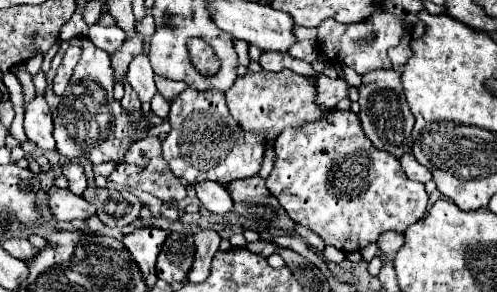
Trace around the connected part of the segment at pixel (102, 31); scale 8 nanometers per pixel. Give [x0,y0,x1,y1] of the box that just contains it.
[87,25,125,55]

